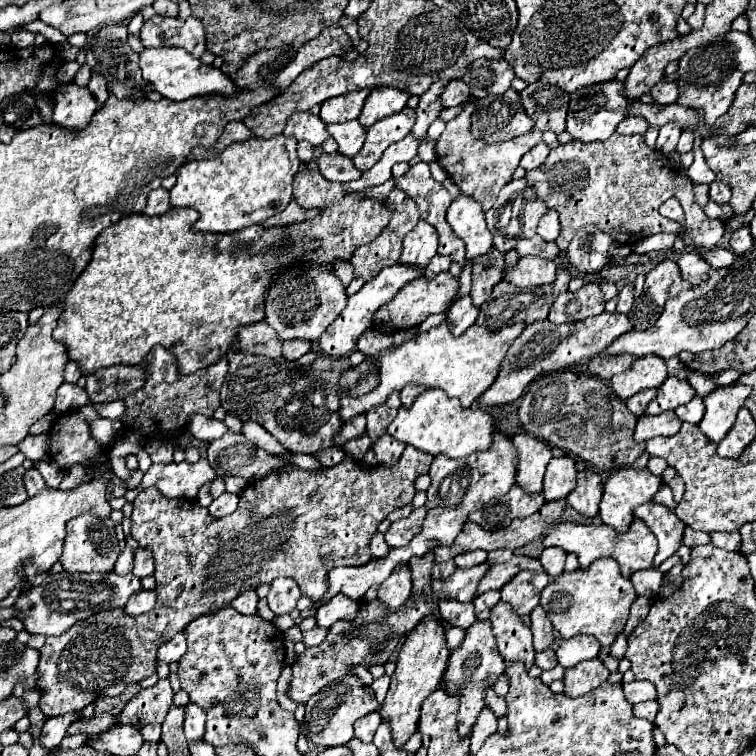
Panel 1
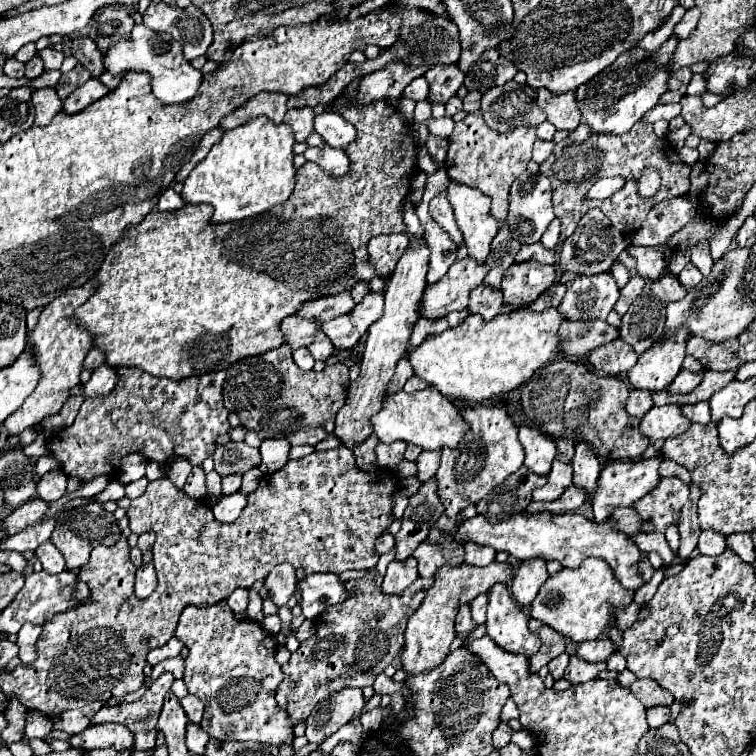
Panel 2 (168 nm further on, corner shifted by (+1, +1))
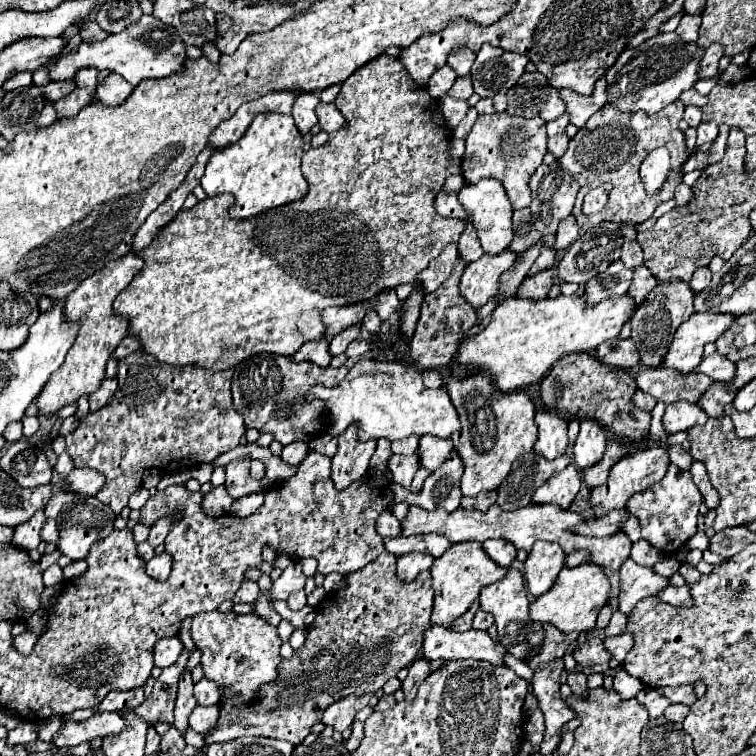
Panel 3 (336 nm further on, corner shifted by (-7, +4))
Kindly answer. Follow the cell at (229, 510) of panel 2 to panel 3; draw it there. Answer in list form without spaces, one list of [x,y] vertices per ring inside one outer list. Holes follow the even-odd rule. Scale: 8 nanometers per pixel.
[[[249,493],[249,495],[243,495],[243,497],[233,501],[231,515],[247,517],[247,515],[255,513],[257,507],[261,507],[261,505],[263,505],[263,493]]]

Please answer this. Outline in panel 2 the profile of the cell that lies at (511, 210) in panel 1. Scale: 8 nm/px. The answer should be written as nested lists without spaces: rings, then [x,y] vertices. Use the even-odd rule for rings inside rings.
[[[525,172],[519,180],[513,182],[511,194],[509,194],[509,216],[507,222],[511,226],[511,236],[523,244],[539,242],[541,234],[547,230],[547,226],[553,222],[553,202],[551,202],[551,180],[547,176]]]

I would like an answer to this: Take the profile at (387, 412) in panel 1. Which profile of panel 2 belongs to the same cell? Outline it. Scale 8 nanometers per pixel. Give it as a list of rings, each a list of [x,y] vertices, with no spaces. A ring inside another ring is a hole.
[[[405,352],[403,354],[403,358],[397,362],[397,370],[395,370],[395,374],[393,374],[393,378],[391,378],[391,382],[389,382],[389,390],[387,392],[399,392],[403,386],[405,386],[405,382],[413,376],[413,370],[411,370],[411,362],[407,362],[407,354],[409,352]]]

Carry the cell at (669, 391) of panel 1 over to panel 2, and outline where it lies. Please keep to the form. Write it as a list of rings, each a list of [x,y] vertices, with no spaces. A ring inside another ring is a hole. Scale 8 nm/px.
[[[681,370],[677,374],[677,378],[673,380],[673,384],[667,388],[669,392],[691,392],[695,386],[699,386],[699,382],[703,380],[703,374],[705,370],[699,370],[699,372],[689,372],[689,370]]]

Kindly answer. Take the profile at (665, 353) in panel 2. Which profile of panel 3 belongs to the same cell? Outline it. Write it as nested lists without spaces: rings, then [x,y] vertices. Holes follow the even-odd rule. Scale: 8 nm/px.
[[[693,313],[685,323],[675,331],[673,343],[663,357],[661,367],[677,369],[679,373],[693,373],[701,363],[703,345],[715,341],[735,317],[731,315],[715,315],[715,313]]]

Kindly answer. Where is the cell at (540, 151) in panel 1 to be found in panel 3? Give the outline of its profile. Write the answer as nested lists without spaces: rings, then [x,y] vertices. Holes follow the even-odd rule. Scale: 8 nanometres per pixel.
[[[559,133],[559,135],[555,135],[555,137],[549,137],[549,141],[547,141],[547,151],[553,153],[553,155],[559,159],[559,157],[565,153],[567,143],[569,143],[569,137],[567,137],[565,133]]]

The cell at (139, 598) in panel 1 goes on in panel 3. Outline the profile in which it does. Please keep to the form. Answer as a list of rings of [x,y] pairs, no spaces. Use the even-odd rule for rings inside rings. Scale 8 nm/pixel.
[[[165,551],[147,561],[147,575],[157,581],[165,581],[169,577],[169,571],[171,571],[171,555]]]

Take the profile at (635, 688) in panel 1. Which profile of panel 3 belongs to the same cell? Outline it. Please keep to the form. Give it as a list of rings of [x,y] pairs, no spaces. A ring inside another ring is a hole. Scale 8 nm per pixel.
[[[677,685],[677,687],[661,687],[659,689],[661,695],[665,695],[671,703],[683,703],[683,705],[691,705],[695,703],[695,691],[691,685]]]

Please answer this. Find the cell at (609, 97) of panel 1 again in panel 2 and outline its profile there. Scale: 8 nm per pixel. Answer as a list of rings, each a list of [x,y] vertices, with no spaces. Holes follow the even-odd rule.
[[[671,36],[657,52],[647,54],[641,48],[627,50],[619,54],[619,58],[607,70],[599,72],[595,78],[587,80],[577,88],[577,102],[581,108],[581,122],[589,124],[597,134],[623,134],[631,130],[635,122],[643,118],[647,110],[651,110],[659,98],[667,92],[667,78],[673,70],[667,70],[671,64],[673,52],[677,48],[677,38]]]

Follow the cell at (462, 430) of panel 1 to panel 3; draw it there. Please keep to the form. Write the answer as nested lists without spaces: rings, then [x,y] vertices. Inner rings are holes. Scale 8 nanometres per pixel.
[[[361,359],[357,361],[347,377],[337,385],[337,387],[311,387],[311,393],[307,393],[307,401],[311,399],[323,399],[327,403],[327,419],[329,419],[329,433],[331,435],[339,435],[341,431],[347,429],[349,423],[357,421],[359,423],[359,439],[367,441],[371,437],[375,439],[389,439],[389,441],[397,441],[397,439],[405,439],[409,435],[435,435],[441,439],[451,437],[453,433],[457,433],[461,429],[457,411],[449,399],[449,393],[445,387],[439,389],[427,389],[423,387],[421,381],[421,371],[417,367],[407,367],[403,363],[381,363],[381,361],[371,361],[371,359]]]

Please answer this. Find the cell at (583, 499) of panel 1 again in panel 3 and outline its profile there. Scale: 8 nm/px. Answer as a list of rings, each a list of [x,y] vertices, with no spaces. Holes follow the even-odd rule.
[[[581,423],[579,437],[573,445],[575,465],[581,469],[597,465],[605,453],[605,445],[607,445],[607,435],[601,427],[595,427],[595,423]]]

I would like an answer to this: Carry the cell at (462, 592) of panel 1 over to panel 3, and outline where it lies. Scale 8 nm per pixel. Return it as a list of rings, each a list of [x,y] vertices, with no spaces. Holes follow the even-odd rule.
[[[383,551],[379,559],[347,579],[343,589],[327,593],[315,607],[315,621],[307,627],[307,639],[291,659],[281,661],[279,679],[263,687],[255,703],[243,705],[227,699],[221,705],[219,727],[207,735],[207,745],[243,735],[273,737],[299,745],[331,703],[347,695],[379,691],[399,669],[409,667],[419,657],[423,633],[431,627],[431,577],[401,583],[395,577],[395,557]]]

